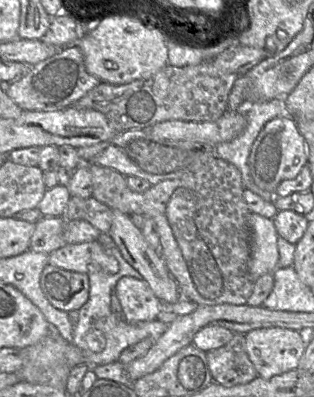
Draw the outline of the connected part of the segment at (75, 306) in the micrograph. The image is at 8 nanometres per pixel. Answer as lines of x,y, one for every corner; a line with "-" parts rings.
50,263
43,269
41,289
58,310
78,311
89,297
88,274
61,269

